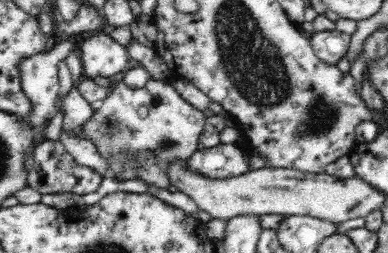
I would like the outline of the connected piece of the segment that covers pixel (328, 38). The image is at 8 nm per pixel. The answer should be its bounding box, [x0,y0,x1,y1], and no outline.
[310,29,351,66]

